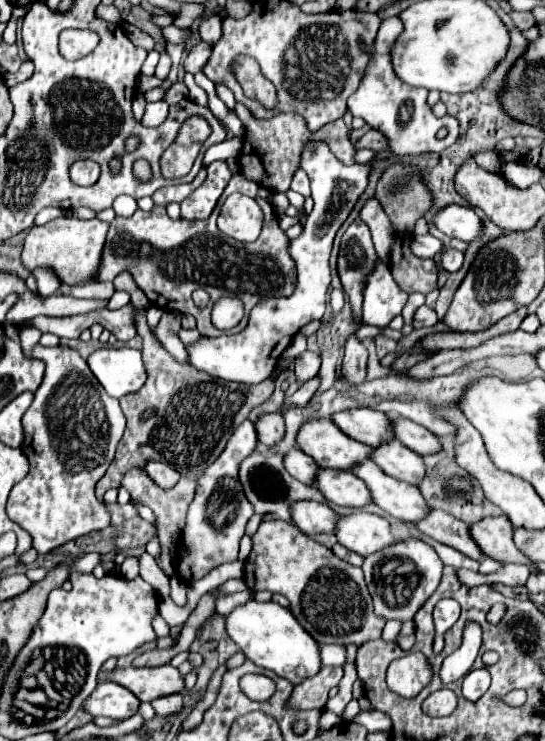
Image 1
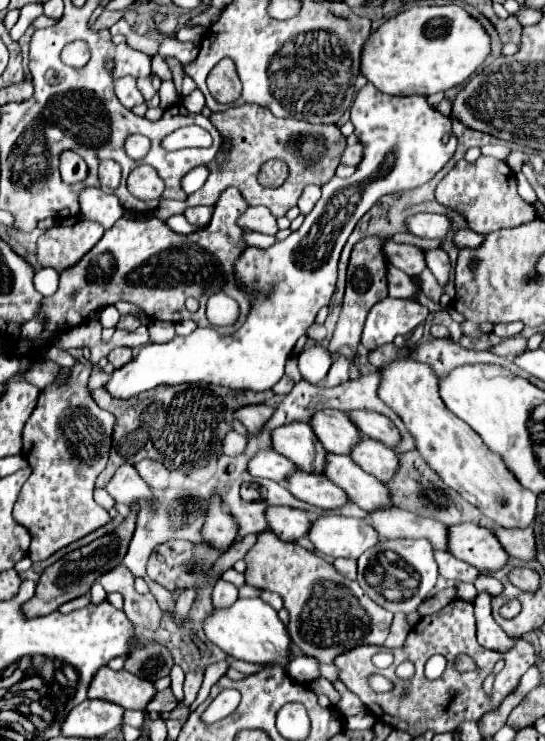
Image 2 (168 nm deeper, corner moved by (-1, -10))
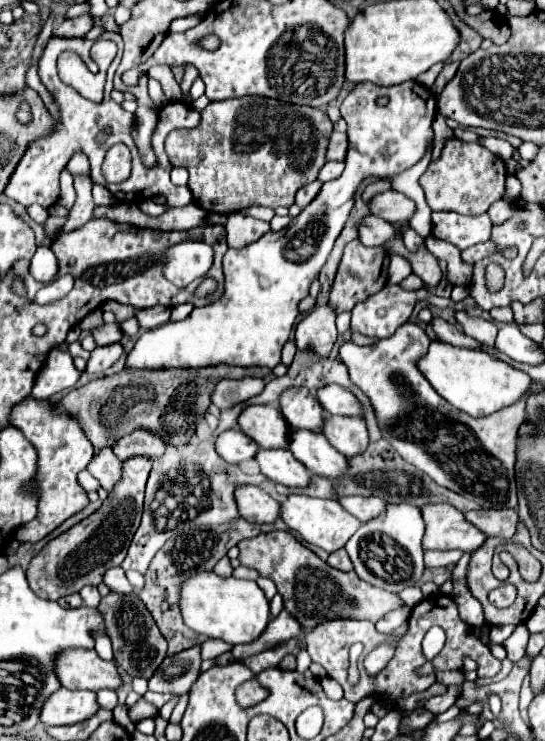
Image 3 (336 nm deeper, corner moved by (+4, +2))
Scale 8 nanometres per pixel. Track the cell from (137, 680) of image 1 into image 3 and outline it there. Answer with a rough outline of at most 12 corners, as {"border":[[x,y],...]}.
{"border":[[63,650],[55,674],[69,690],[115,690],[117,666],[95,650]]}

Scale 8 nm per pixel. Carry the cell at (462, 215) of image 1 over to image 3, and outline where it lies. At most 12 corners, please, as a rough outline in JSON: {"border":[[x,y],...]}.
{"border":[[395,190],[375,194],[371,214],[393,226],[405,224],[415,202]]}

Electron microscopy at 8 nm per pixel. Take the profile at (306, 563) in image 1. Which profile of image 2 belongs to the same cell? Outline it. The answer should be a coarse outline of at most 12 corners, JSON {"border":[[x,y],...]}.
{"border":[[264,530],[246,584],[282,596],[322,664],[382,646],[392,612],[330,562]]}

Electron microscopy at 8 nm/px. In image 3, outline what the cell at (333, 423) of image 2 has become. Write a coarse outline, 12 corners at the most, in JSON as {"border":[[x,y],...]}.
{"border":[[287,388],[279,410],[291,428],[321,432],[323,408],[307,388]]}

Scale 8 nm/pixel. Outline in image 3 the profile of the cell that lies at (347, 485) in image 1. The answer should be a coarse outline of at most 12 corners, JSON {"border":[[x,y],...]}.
{"border":[[259,450],[261,474],[283,486],[307,486],[307,468],[289,450]]}

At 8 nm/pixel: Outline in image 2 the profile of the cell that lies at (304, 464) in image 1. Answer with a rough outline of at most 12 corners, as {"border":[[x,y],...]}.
{"border":[[274,450],[258,452],[248,464],[252,476],[284,484],[296,468]]}

